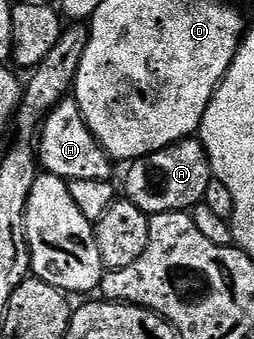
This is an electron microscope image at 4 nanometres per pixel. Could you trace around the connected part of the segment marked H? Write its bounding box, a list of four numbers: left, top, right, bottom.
[36,97,116,183]

